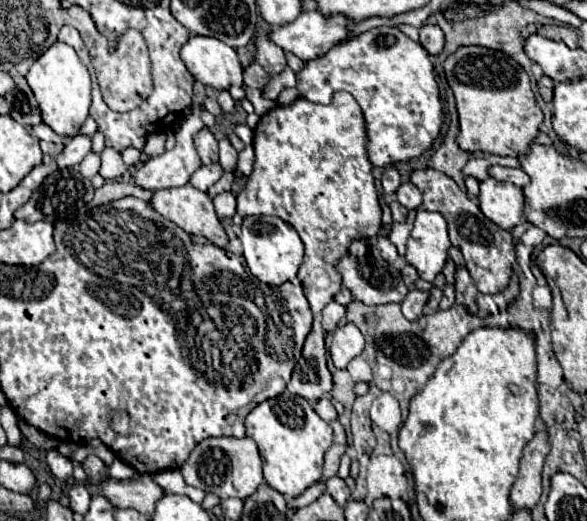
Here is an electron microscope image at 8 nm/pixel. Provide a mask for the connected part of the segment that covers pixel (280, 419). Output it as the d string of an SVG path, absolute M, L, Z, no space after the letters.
M283 391L279 397L259 403L247 415L245 427L247 435L259 445L259 453L263 447L263 477L269 487L287 499L293 499L299 497L313 481L321 479L323 455L333 443L333 431L303 397Z

